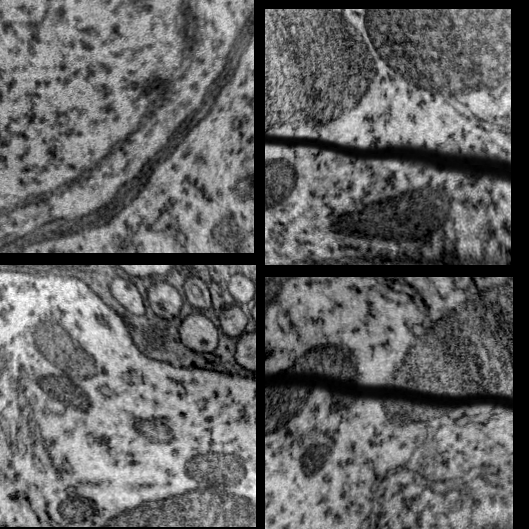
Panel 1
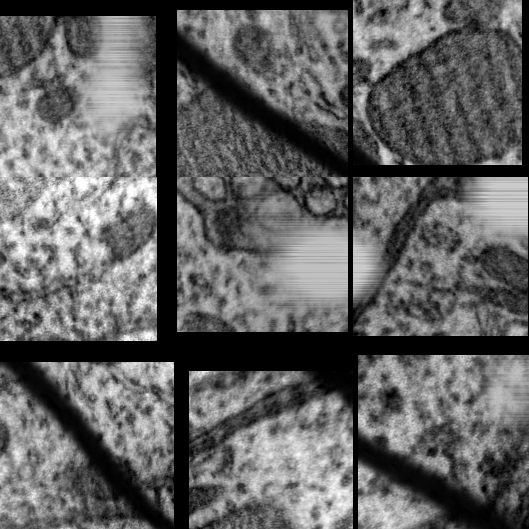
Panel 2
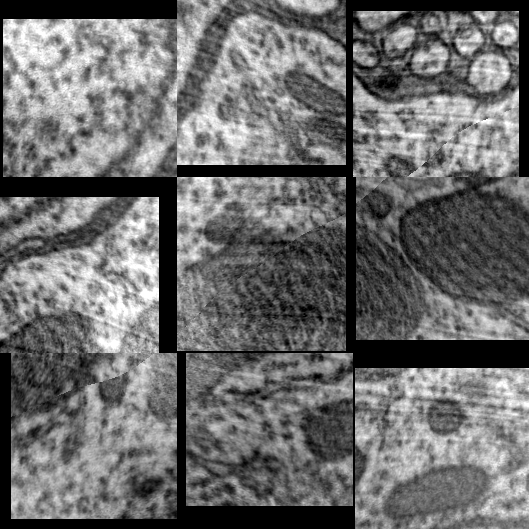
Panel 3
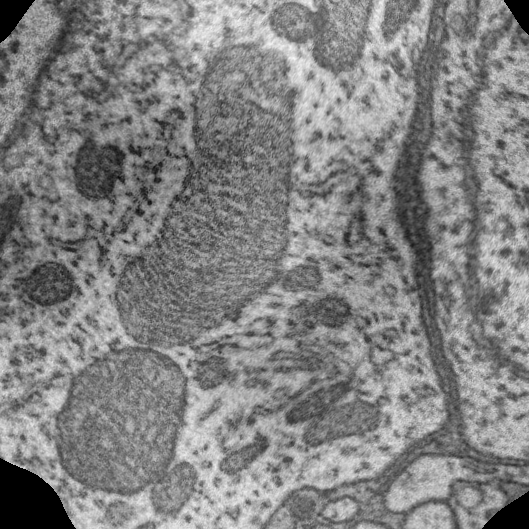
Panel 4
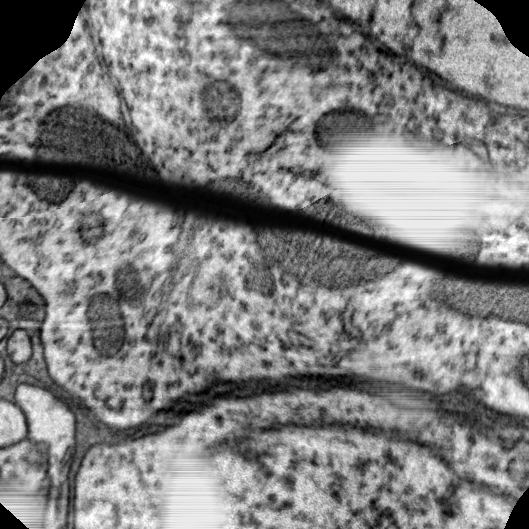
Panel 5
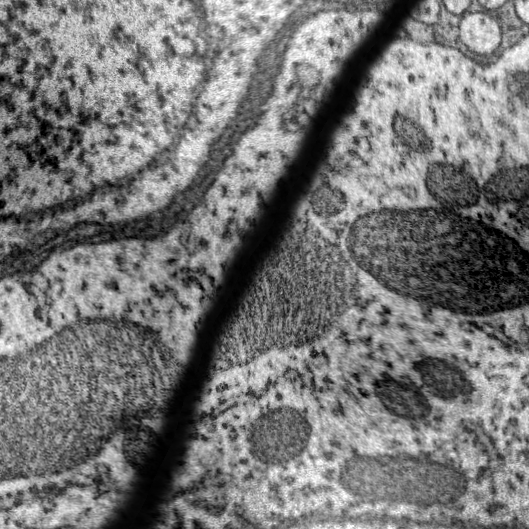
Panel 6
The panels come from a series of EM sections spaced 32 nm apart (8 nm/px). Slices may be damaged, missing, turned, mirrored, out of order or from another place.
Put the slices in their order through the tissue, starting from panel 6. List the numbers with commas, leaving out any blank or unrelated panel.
6, 3, 5, 1, 4, 2

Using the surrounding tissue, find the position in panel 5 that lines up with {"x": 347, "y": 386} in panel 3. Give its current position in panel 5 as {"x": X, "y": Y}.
{"x": 314, "y": 162}

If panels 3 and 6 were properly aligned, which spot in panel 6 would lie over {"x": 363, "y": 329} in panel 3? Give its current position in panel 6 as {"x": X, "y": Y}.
{"x": 284, "y": 329}

